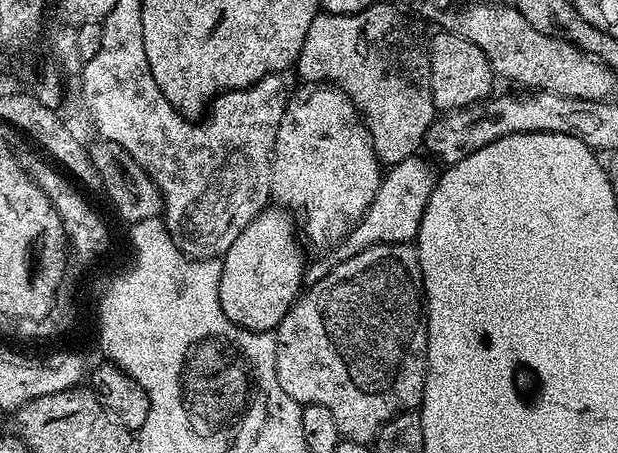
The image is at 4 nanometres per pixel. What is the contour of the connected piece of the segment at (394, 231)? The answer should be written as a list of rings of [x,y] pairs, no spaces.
[[[415,155],[385,170],[376,199],[372,199],[368,211],[349,234],[350,253],[359,253],[373,245],[404,245],[417,238],[436,180],[436,172],[429,163],[425,156]]]

